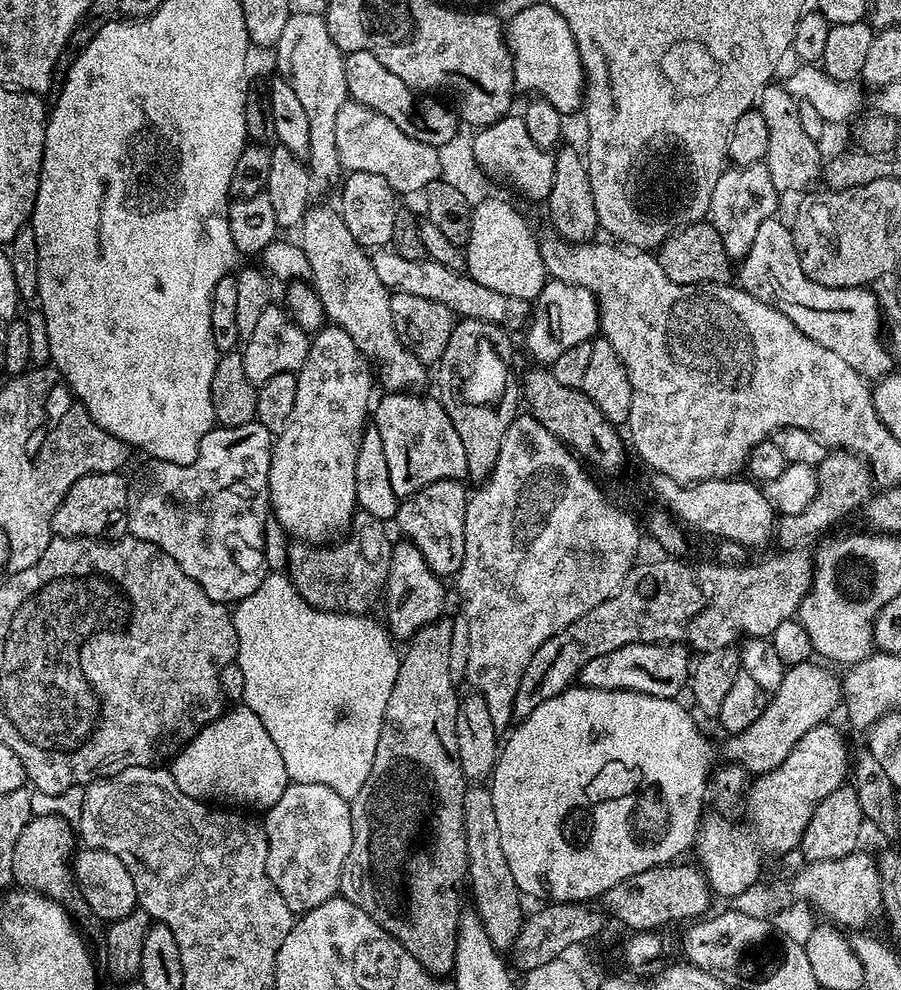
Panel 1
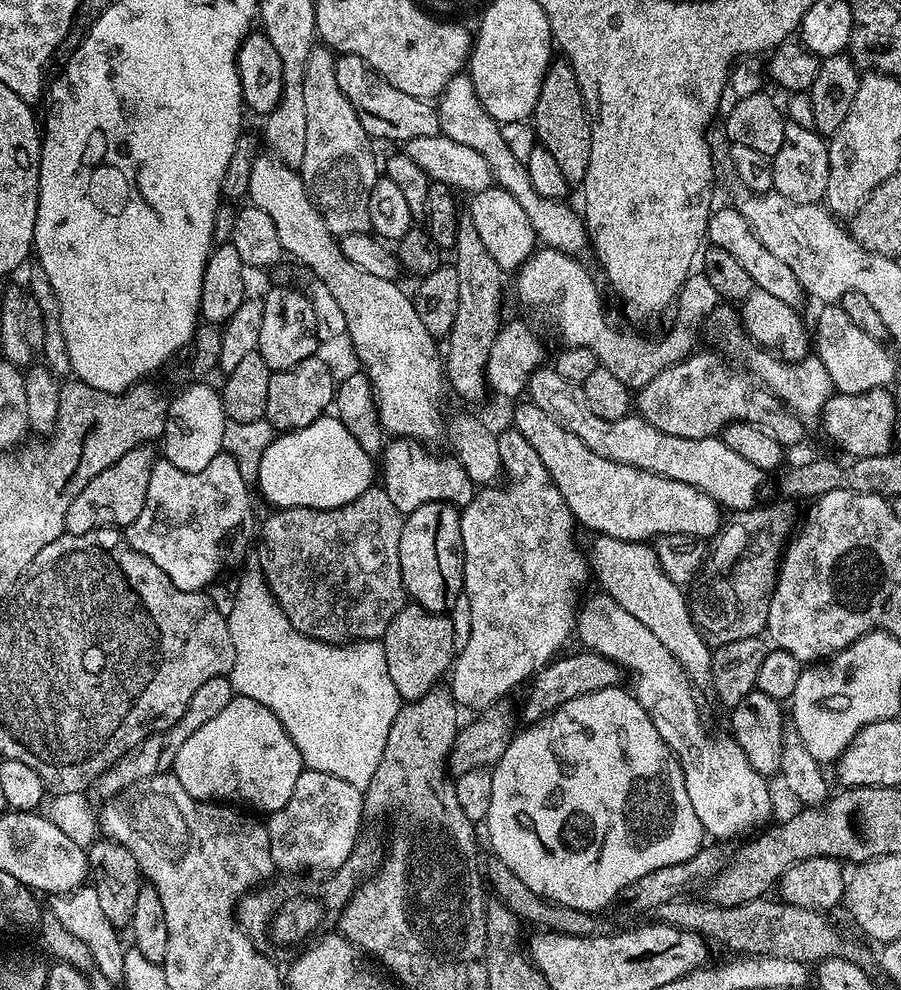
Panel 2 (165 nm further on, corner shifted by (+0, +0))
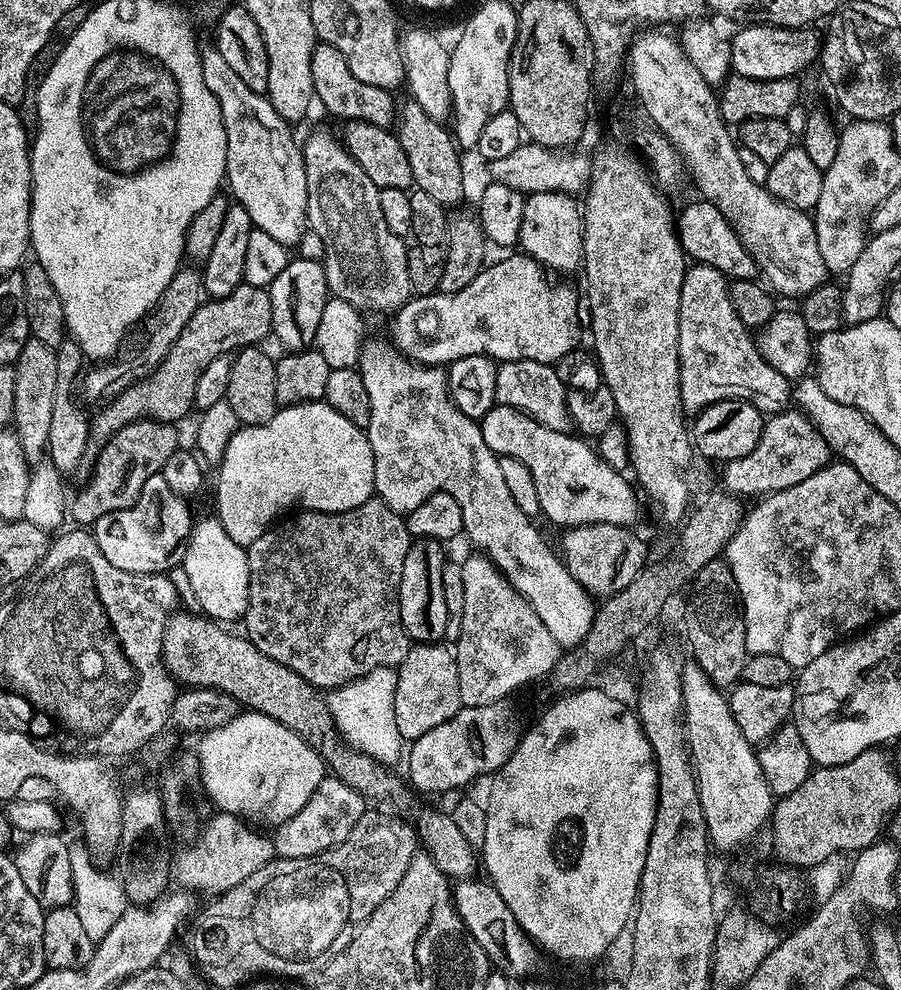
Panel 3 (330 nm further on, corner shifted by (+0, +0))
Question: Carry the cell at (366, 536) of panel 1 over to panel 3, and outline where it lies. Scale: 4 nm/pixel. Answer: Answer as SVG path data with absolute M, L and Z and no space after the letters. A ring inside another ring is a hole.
M379 498L362 502L362 506L354 506L354 510L342 510L341 512L300 510L292 515L281 519L275 526L264 531L253 544L247 545L246 551L250 562L250 598L246 606L246 614L242 618L242 625L244 624L245 628L243 631L246 633L247 639L252 641L255 648L262 650L262 654L266 654L290 670L294 670L305 682L317 690L341 688L344 684L350 684L366 674L370 674L375 668L396 668L402 662L402 658L406 658L410 647L400 613L402 570L406 562L406 554L412 549L414 543L414 537L408 532L407 519Z

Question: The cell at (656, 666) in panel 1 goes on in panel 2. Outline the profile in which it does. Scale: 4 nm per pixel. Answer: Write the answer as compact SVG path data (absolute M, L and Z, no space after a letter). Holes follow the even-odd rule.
M579 650L573 656L557 655L548 661L539 672L531 677L530 683L527 685L528 693L524 696L524 712L522 708L522 716L525 721L535 722L547 716L549 712L553 712L559 704L570 702L570 698L578 698L582 694L590 694L594 690L606 690L607 688L617 687L621 683L620 675L622 669L614 661L608 660L604 656L600 656L596 651Z

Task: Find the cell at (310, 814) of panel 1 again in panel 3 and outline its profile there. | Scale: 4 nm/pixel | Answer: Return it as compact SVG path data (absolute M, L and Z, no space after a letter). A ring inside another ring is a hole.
M329 775L316 787L314 794L310 794L310 802L294 814L284 824L275 829L276 836L271 837L276 856L282 860L290 858L306 858L318 856L320 853L337 848L354 830L354 826L364 817L366 801L357 794L345 780L339 780L337 776Z

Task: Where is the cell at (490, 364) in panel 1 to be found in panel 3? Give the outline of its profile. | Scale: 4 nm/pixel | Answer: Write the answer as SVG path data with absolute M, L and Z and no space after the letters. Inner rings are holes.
M405 100L401 108L399 105L394 131L402 142L402 150L406 150L415 187L430 194L430 198L439 204L451 206L458 203L464 196L464 172L460 169L460 158L456 154L458 146L453 133L449 129L447 132L441 121L430 118L430 114L426 114L426 110L422 110L416 100Z

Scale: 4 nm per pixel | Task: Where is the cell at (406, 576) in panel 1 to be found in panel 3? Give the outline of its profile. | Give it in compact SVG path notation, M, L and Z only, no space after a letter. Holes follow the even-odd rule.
M413 643L406 658L396 668L396 690L394 692L394 722L398 722L401 741L411 742L422 738L422 734L442 726L462 707L456 653L447 643Z

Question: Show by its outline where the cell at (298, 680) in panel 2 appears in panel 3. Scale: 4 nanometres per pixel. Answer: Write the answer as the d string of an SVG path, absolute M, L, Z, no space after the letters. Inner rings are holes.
M375 668L350 684L331 689L326 696L333 725L344 743L385 766L396 766L392 764L402 760L402 741L398 734L398 722L394 722L395 690L396 668Z

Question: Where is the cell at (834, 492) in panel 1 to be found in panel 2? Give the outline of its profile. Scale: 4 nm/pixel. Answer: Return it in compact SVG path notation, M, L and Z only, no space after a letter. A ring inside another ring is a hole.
M779 500L773 505L763 506L763 504L757 505L754 508L748 508L746 511L740 511L733 513L728 521L723 525L721 532L715 539L715 546L713 552L710 552L710 559L707 559L701 571L697 573L695 579L690 585L688 592L689 608L691 610L692 618L696 623L696 627L700 629L703 635L707 636L707 639L715 646L720 647L723 644L729 644L730 642L738 641L740 638L748 638L754 636L760 636L768 627L769 610L770 610L770 598L773 596L773 588L776 585L776 573L779 571L779 564L782 559L782 551L791 535L792 529L790 526L794 520L794 506L795 503L790 500Z

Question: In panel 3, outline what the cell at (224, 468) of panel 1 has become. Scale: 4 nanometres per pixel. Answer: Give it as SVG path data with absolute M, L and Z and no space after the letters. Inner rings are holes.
M163 474L151 476L142 486L142 494L126 510L114 510L94 525L94 535L98 548L106 559L118 570L134 574L164 574L172 568L172 555L181 551L182 545L192 533L194 516L188 513L185 497L177 496L168 489Z

